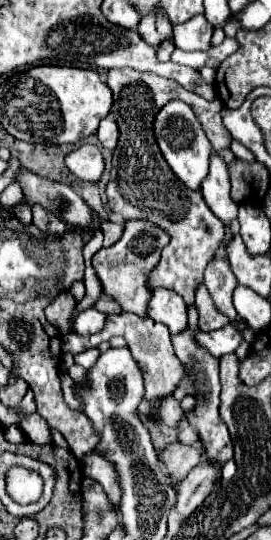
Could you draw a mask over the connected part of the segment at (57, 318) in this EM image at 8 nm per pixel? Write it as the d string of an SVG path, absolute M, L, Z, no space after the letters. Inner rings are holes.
M61 292L57 294L57 298L53 298L53 302L45 308L45 316L47 320L57 326L59 330L65 330L65 332L71 332L71 326L69 326L69 318L71 318L71 312L75 310L75 300L71 294L67 292Z

